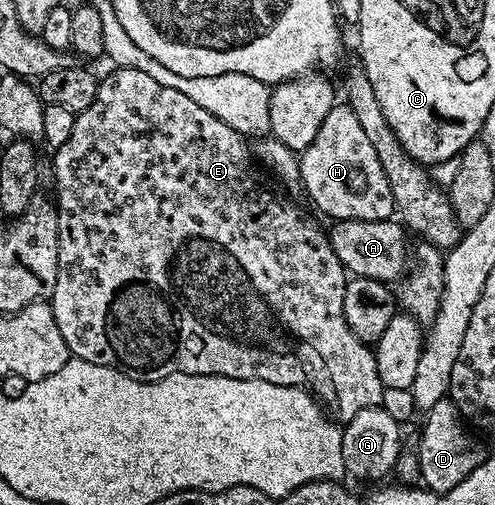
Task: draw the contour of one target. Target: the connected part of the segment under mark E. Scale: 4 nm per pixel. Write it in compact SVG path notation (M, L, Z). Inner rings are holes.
M115 67L111 71L106 77L103 75L98 81L96 102L92 106L88 106L88 110L75 115L72 135L68 138L68 142L64 142L64 146L55 148L52 152L52 155L54 155L54 188L58 191L58 200L56 199L58 210L58 273L56 274L56 286L48 297L48 303L56 318L56 324L60 326L60 334L64 334L64 342L68 346L71 357L75 360L92 362L96 366L108 366L122 372L128 378L147 382L163 380L172 374L192 374L193 376L223 376L233 380L263 380L264 382L272 382L289 388L301 388L313 393L324 405L325 411L338 422L356 418L356 414L360 414L360 410L379 407L382 403L383 387L376 366L374 348L360 342L360 338L356 338L356 334L352 334L352 330L348 330L348 322L344 322L344 290L346 289L348 273L340 262L340 258L336 258L327 233L325 231L317 232L314 229L313 222L292 201L277 196L268 185L262 184L262 176L258 173L259 165L252 155L251 145L250 148L246 145L248 140L245 135L233 129L232 126L226 125L215 114L204 110L199 103L192 102L187 94L182 94L179 90L174 90L169 86L160 86L159 82L156 82L151 75L146 74L143 70Z

